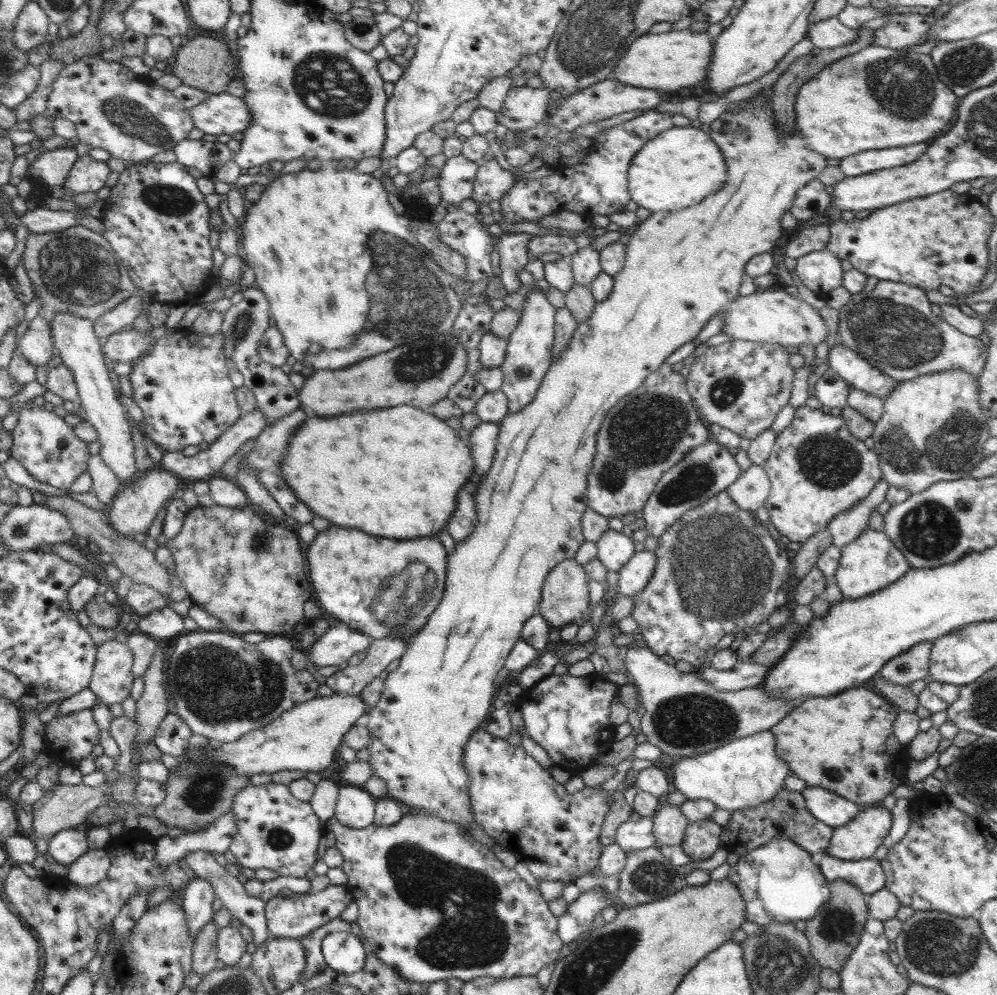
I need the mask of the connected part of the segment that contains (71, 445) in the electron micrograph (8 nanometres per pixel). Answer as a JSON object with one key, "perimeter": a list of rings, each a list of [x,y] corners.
{"perimeter":[[[28,403],[18,413],[18,424],[12,431],[13,445],[9,455],[18,460],[39,482],[69,490],[70,486],[88,469],[91,453],[88,443],[76,436],[72,426],[48,406]]]}

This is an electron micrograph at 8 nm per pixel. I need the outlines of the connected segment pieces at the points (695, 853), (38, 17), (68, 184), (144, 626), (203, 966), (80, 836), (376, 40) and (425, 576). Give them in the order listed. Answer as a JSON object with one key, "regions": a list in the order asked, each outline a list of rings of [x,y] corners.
{"regions":[[[[710,817],[700,822],[689,822],[680,846],[692,862],[708,860],[720,844],[722,829]]],[[[29,1],[20,12],[14,26],[14,45],[23,52],[33,50],[49,39],[50,20],[39,6],[39,2]]],[[[88,154],[78,156],[64,181],[64,190],[74,195],[97,192],[105,186],[110,172],[110,167],[106,162],[98,162],[90,158]]],[[[168,606],[138,618],[137,625],[139,632],[156,638],[171,638],[185,631],[184,617]]],[[[210,920],[193,942],[191,971],[202,978],[213,972],[218,964],[215,943],[219,930],[214,920]]],[[[85,828],[64,829],[48,840],[48,854],[64,866],[72,864],[88,850]]],[[[352,16],[350,22],[344,23],[344,39],[353,47],[368,54],[381,44],[381,33],[373,18]]],[[[330,526],[308,548],[308,576],[322,610],[348,628],[373,639],[411,638],[440,605],[447,556],[437,536],[390,540],[352,528]]]]}

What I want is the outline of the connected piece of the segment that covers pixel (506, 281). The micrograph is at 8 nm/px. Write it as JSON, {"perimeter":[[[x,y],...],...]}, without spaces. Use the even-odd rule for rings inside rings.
{"perimeter":[[[503,233],[502,237],[493,243],[493,248],[500,255],[499,279],[508,294],[520,290],[521,282],[518,274],[525,269],[524,266],[530,260],[527,248],[532,236],[532,234],[514,233],[508,237],[508,234]]]}

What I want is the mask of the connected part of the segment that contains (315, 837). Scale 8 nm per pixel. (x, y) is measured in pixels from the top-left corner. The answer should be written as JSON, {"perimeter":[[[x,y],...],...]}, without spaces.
{"perimeter":[[[271,781],[267,784],[248,784],[234,796],[232,816],[236,835],[230,852],[246,868],[268,868],[279,877],[304,878],[317,861],[318,844],[325,828],[314,814],[310,802],[292,796],[288,786]]]}

